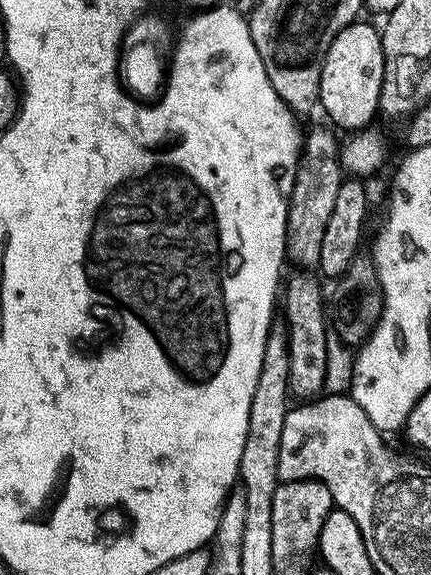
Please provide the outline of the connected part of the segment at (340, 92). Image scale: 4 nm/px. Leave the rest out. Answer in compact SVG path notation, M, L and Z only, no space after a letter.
M365 20L351 22L330 44L322 64L319 109L328 113L327 121L341 131L365 129L380 109L380 93L384 79L384 53L381 31Z

